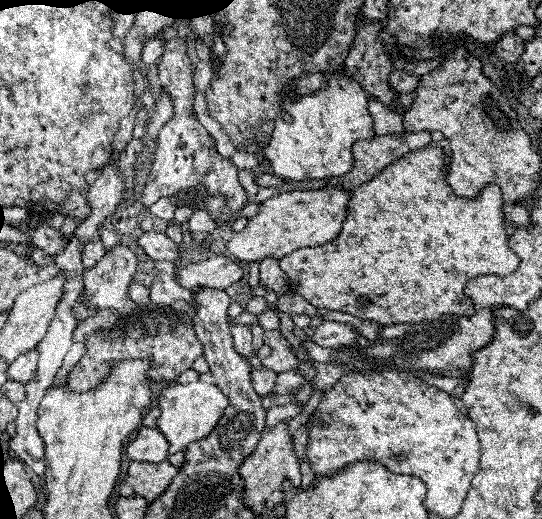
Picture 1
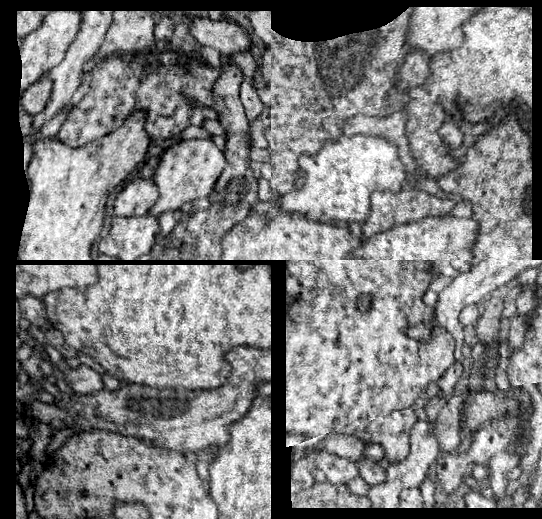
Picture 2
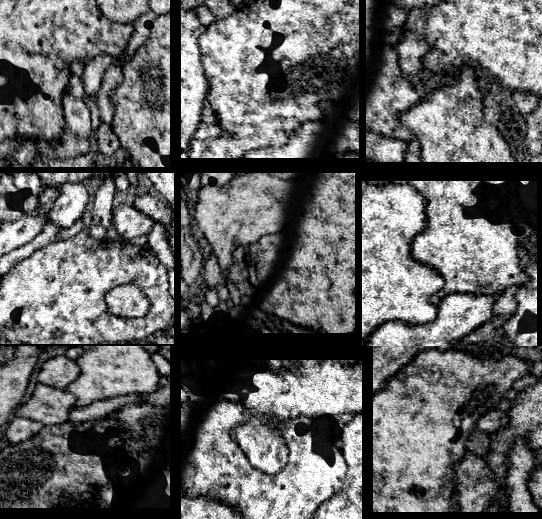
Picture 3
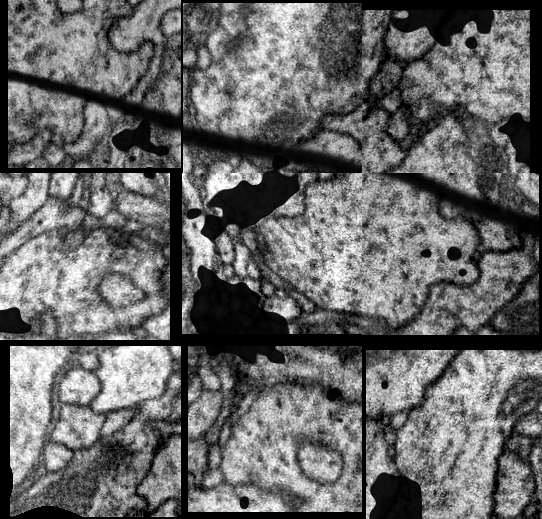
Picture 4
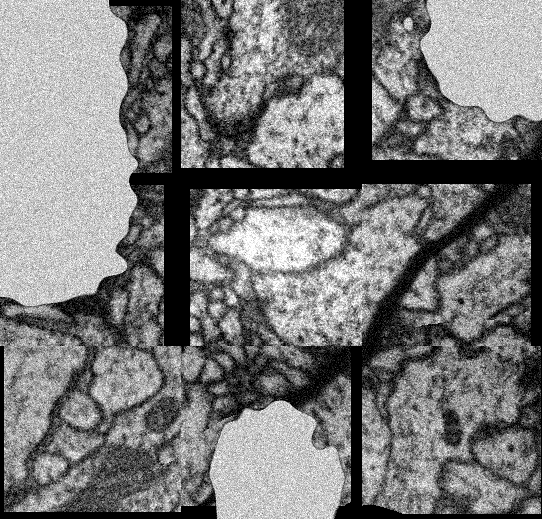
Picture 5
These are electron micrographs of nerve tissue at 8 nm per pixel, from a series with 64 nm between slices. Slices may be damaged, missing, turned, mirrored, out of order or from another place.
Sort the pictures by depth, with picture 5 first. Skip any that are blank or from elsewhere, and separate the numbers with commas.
5, 1, 2, 4, 3

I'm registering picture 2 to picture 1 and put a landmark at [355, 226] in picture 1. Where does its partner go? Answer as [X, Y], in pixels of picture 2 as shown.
[114, 272]

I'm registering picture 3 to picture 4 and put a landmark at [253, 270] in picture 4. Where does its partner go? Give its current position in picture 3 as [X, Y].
[235, 282]

